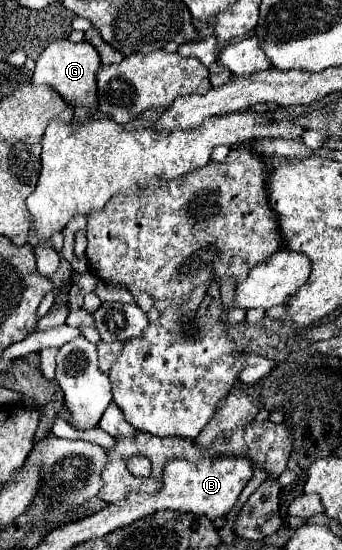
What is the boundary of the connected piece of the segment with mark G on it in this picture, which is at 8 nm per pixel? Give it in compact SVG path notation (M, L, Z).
M68 39L52 41L36 59L36 69L32 81L38 85L54 87L60 97L74 109L74 123L88 121L88 115L96 111L96 71L100 69L100 57L96 49L88 43L72 43Z

